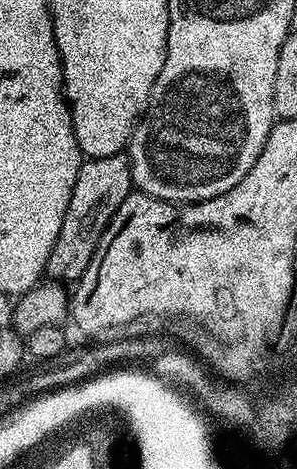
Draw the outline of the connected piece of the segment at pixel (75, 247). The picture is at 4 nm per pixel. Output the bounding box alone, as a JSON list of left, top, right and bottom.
[45,152,134,283]

